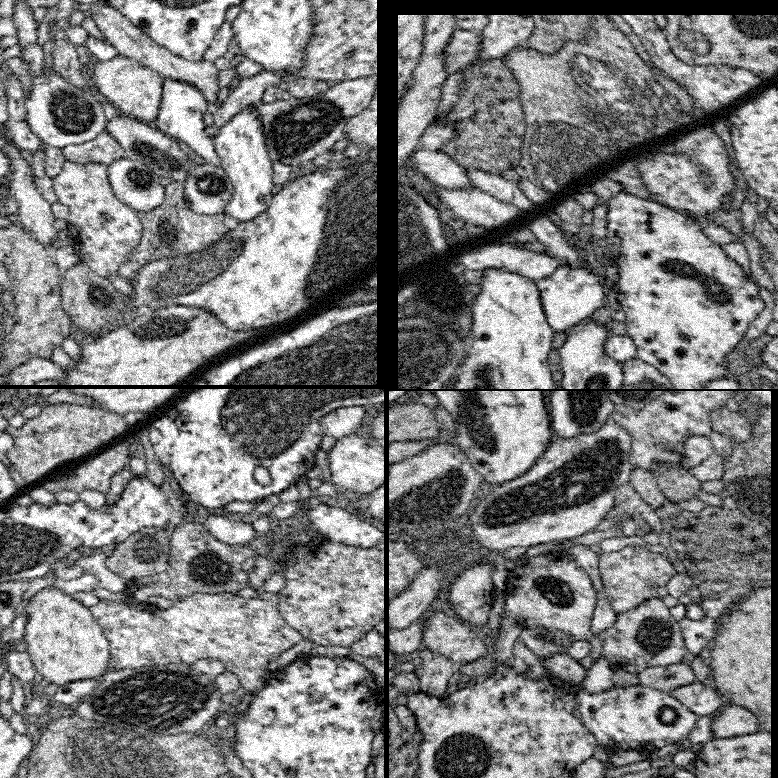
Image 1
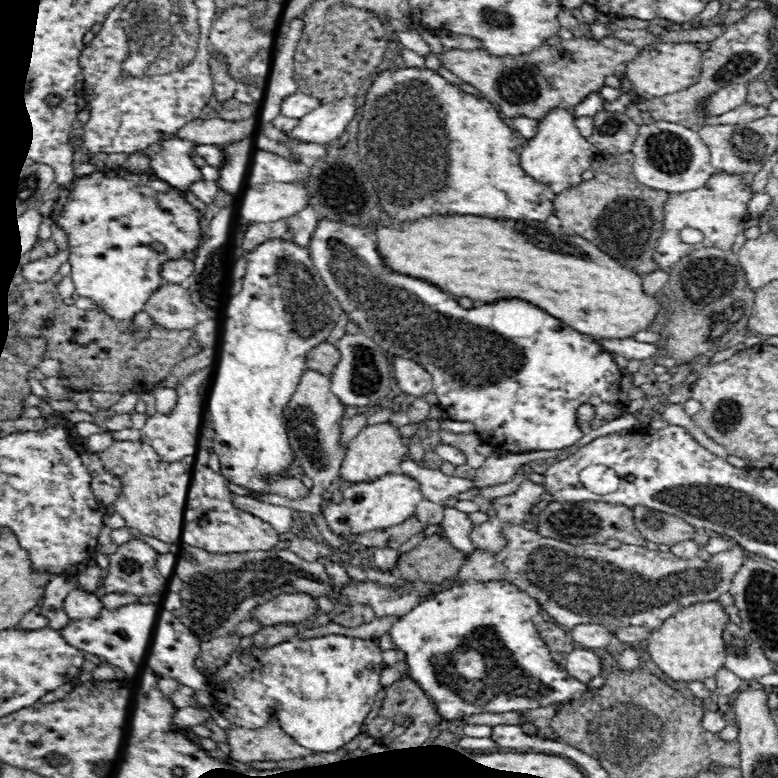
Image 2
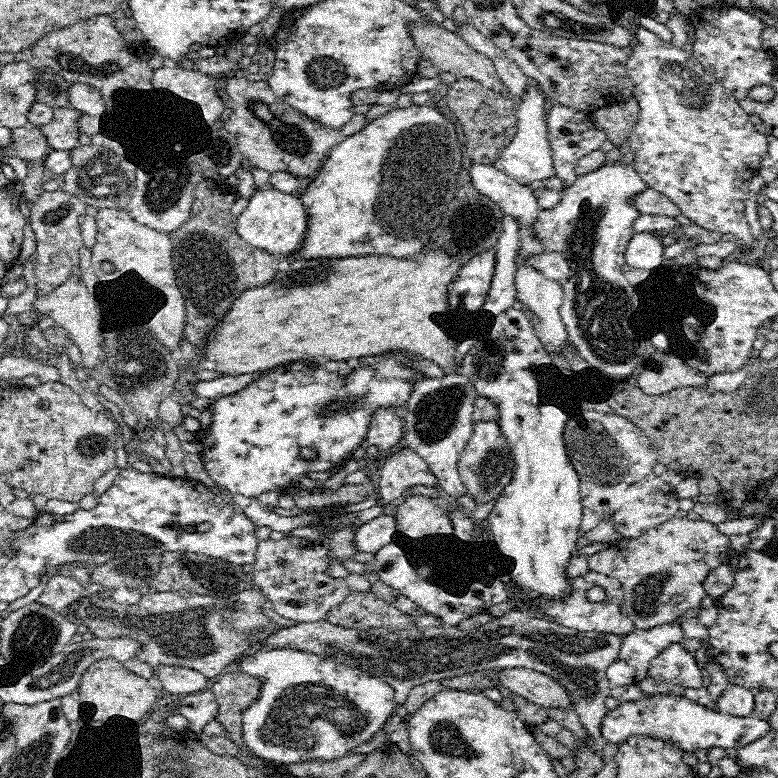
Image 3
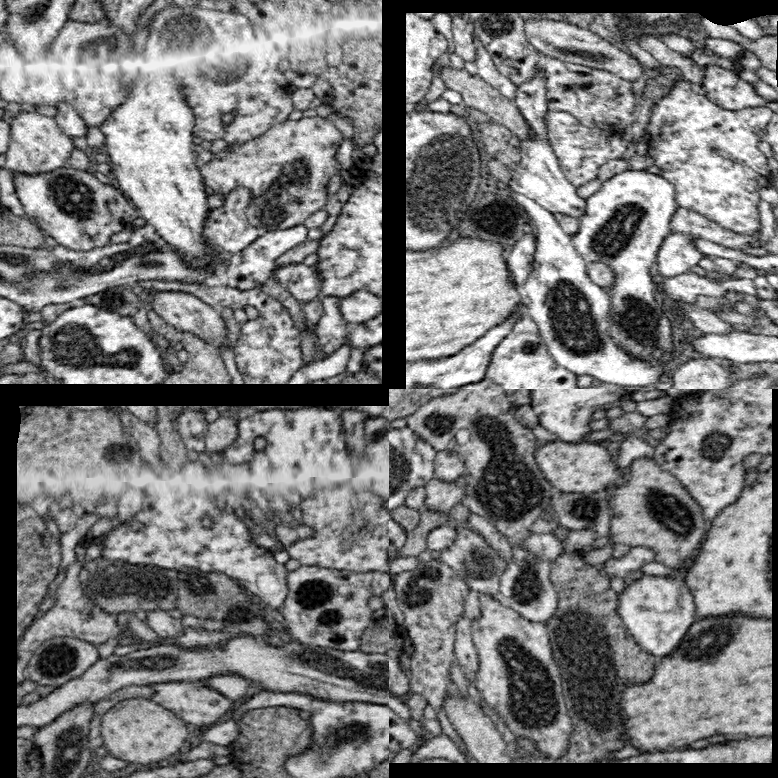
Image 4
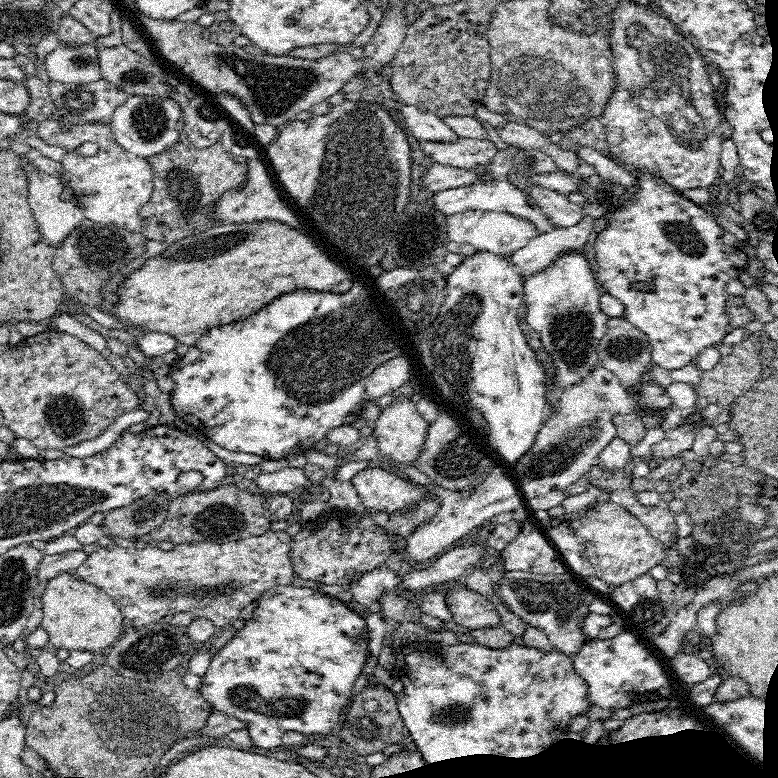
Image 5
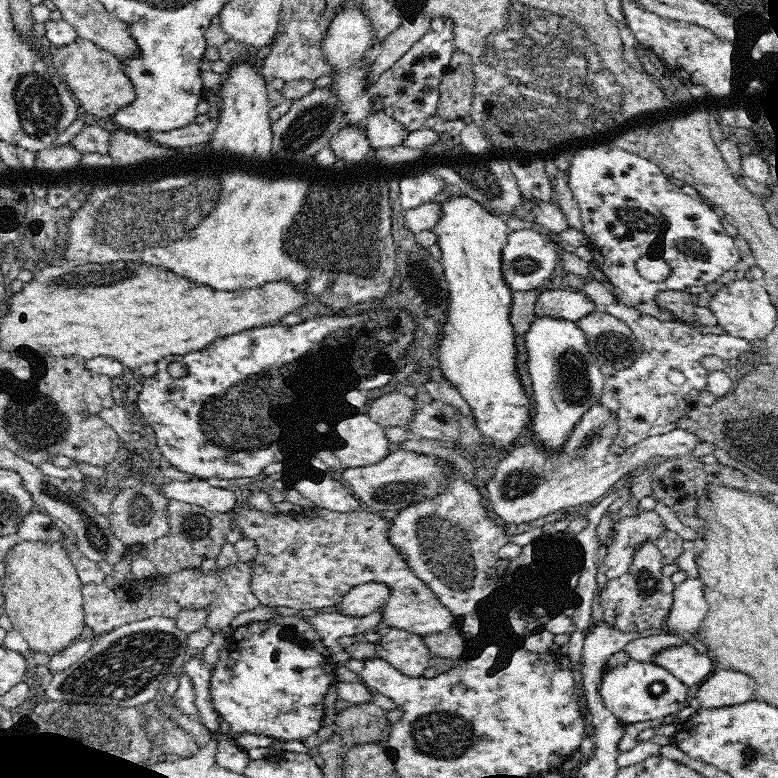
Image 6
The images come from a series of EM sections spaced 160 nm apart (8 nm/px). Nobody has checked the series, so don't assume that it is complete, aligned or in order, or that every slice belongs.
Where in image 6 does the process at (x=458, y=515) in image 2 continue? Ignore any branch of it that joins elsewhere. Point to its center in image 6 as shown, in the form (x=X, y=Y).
(x=202, y=494)

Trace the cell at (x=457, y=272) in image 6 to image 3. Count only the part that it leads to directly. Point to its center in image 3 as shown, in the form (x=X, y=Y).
(x=535, y=523)

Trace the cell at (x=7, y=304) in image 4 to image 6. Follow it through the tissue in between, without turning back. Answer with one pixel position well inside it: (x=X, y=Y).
(x=267, y=681)

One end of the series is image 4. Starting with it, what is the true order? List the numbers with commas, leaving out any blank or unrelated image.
4, 3, 2, 5, 1, 6

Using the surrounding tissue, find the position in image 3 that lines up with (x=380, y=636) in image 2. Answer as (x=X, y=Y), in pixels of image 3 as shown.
(x=409, y=694)

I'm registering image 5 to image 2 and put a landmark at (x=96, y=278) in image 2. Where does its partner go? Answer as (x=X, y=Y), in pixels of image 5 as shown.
(x=703, y=322)

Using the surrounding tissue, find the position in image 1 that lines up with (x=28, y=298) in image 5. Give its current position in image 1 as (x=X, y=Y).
(x=41, y=355)

